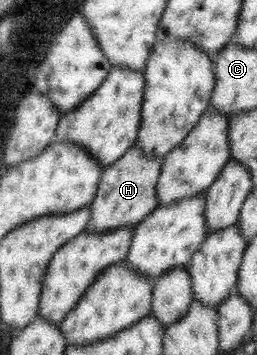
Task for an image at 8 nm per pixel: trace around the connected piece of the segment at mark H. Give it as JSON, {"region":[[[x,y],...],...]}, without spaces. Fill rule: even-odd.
{"region":[[[132,145],[117,162],[104,167],[101,181],[90,207],[90,220],[85,231],[88,233],[110,233],[121,226],[135,226],[144,220],[156,207],[156,183],[161,175],[164,158],[146,157],[139,145]]]}

